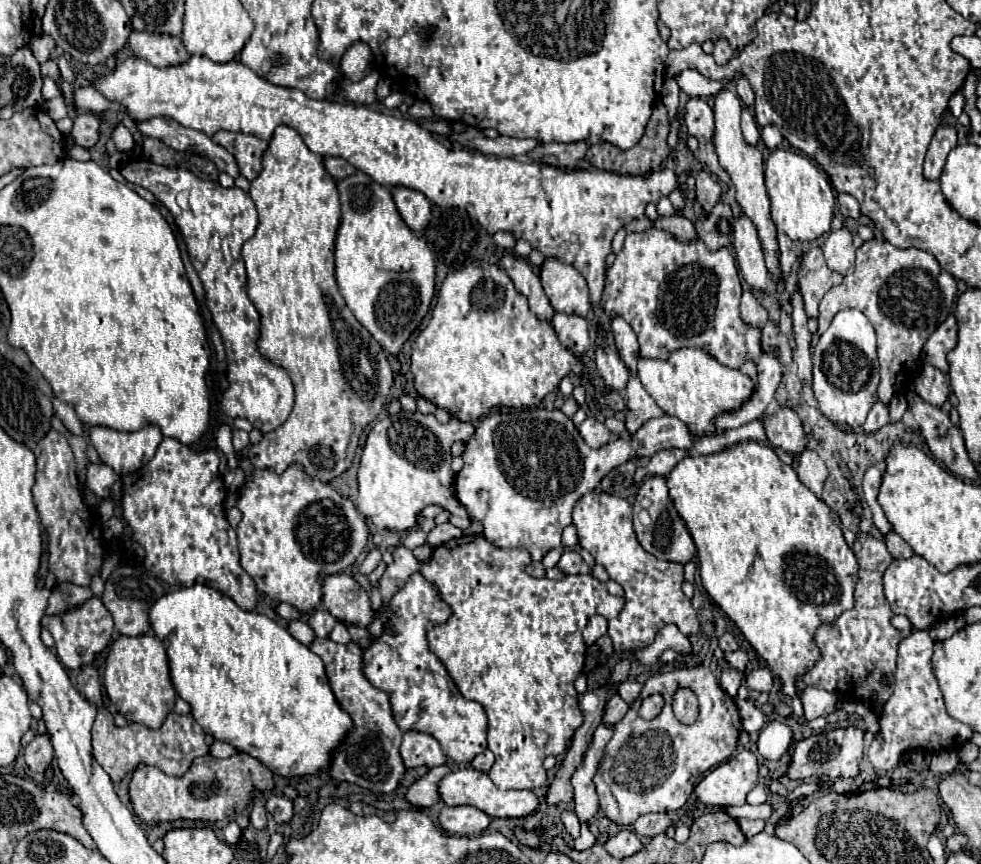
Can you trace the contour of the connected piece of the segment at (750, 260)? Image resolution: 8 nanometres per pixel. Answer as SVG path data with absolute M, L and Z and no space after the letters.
M744 213L734 219L734 249L744 283L754 291L764 291L768 287L764 251L756 225Z

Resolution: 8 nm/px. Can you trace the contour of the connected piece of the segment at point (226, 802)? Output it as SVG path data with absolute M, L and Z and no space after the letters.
M236 753L228 759L216 759L212 755L202 755L196 761L192 761L190 769L182 777L168 777L156 767L140 767L134 771L132 781L130 781L130 801L134 807L134 813L144 821L144 823L158 823L158 821L174 821L174 819L192 819L192 821L222 821L234 813L234 809L242 811L252 799L254 791L266 793L274 789L274 775L270 773L268 767L264 767L258 759L246 755L246 753Z

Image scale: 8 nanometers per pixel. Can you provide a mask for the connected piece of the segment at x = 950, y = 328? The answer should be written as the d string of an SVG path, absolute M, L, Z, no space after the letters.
M948 315L948 319L928 337L924 345L924 361L938 367L942 373L948 373L948 361L946 355L956 347L958 335L956 335L956 319L954 315Z

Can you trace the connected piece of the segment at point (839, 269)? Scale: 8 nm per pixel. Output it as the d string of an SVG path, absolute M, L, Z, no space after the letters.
M848 229L832 231L822 245L826 263L832 271L840 275L848 275L854 271L854 245L852 245L852 233Z

